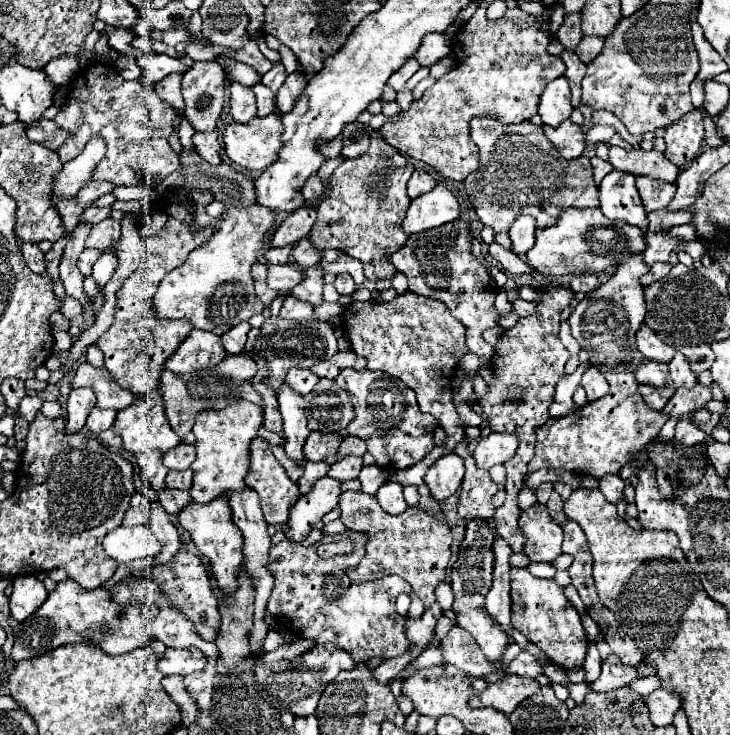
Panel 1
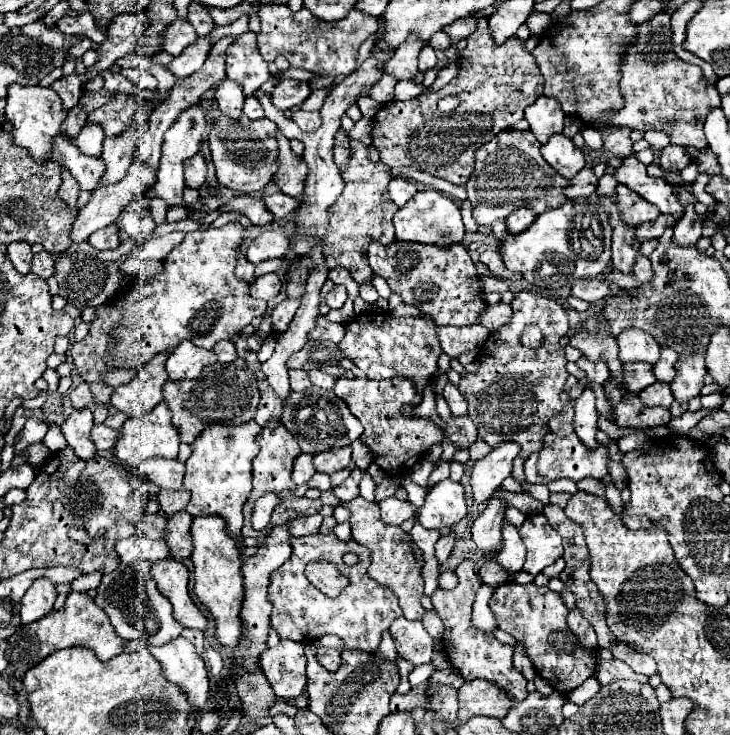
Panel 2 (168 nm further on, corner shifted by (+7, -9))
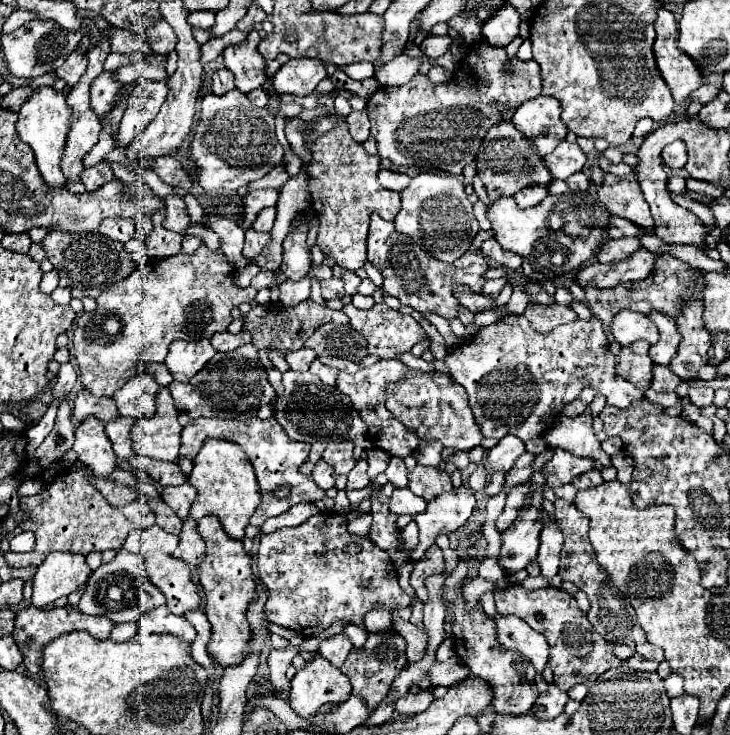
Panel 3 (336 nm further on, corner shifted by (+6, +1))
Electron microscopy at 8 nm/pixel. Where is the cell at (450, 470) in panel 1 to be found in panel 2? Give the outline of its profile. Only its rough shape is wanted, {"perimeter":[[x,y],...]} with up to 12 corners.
{"perimeter":[[443,479],[419,511],[425,529],[461,521],[467,505],[461,483]]}

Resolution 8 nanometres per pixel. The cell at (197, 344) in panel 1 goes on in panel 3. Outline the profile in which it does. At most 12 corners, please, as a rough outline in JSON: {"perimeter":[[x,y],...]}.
{"perimeter":[[172,341],[166,367],[188,383],[216,355],[210,341]]}

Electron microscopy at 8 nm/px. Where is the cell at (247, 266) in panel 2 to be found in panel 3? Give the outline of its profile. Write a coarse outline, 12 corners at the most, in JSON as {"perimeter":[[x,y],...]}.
{"perimeter":[[208,213],[210,231],[222,239],[222,251],[234,267],[242,257],[244,231],[228,217]]}

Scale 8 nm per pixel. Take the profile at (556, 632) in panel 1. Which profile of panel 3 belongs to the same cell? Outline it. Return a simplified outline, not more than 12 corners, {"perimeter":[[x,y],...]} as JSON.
{"perimeter":[[562,589],[494,593],[550,645],[554,683],[568,691],[622,661]]}

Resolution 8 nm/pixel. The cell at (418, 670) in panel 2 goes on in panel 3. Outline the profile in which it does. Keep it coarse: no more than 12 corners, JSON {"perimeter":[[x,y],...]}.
{"perimeter":[[446,638],[438,647],[438,661],[455,655],[454,640]]}

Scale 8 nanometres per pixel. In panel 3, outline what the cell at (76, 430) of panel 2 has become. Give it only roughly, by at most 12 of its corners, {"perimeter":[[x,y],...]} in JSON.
{"perimeter":[[94,417],[76,429],[74,451],[96,477],[118,457]]}

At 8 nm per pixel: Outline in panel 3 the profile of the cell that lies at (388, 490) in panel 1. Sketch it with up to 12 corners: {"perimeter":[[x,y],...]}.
{"perimeter":[[394,489],[390,511],[418,515],[426,511],[426,499],[410,489]]}

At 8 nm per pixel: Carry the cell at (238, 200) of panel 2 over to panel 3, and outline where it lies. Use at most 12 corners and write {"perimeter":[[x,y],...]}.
{"perimeter":[[274,207],[262,209],[254,231],[270,231],[276,219]]}

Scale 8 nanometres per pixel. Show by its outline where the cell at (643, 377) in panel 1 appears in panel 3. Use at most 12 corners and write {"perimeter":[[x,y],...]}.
{"perimeter":[[650,343],[620,347],[616,373],[642,393],[650,389]]}

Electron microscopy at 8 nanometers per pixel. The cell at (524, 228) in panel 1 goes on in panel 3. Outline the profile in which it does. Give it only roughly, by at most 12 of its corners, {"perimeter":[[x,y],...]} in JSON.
{"perimeter":[[528,185],[514,195],[518,207],[538,205],[548,195],[546,185]]}

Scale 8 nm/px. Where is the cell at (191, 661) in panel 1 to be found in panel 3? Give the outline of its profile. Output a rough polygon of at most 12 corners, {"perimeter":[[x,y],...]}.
{"perimeter":[[166,605],[146,611],[138,625],[150,633],[172,633],[188,643],[196,631]]}

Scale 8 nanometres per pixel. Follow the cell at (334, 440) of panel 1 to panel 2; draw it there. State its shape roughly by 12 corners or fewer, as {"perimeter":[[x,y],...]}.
{"perimeter":[[351,447],[313,455],[317,473],[331,475],[351,463]]}

